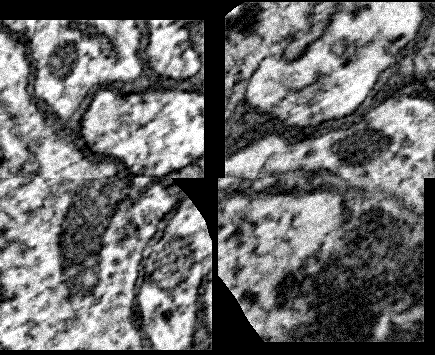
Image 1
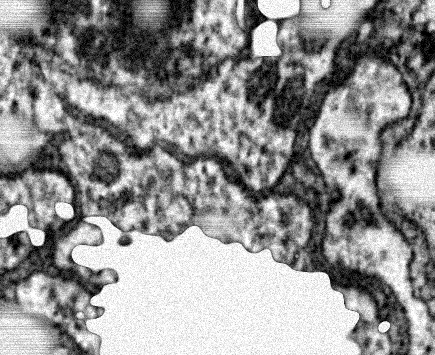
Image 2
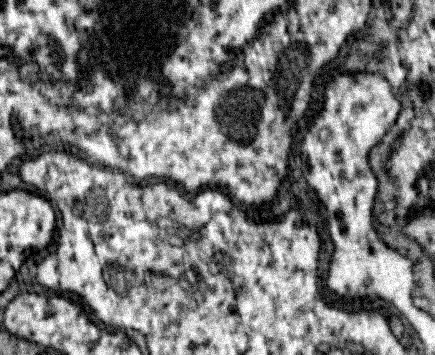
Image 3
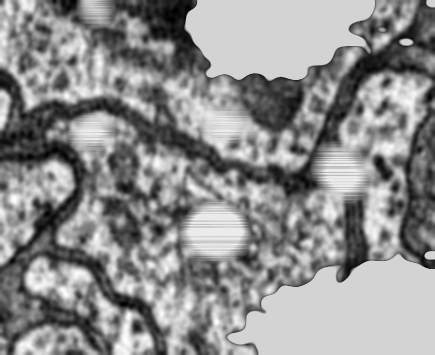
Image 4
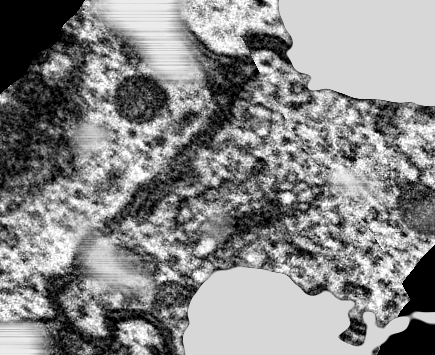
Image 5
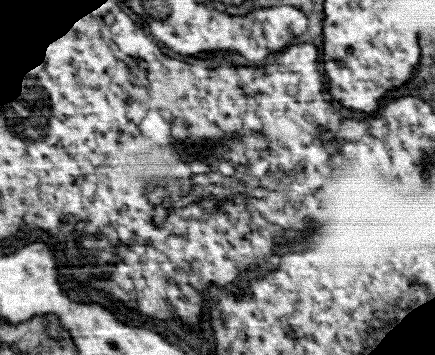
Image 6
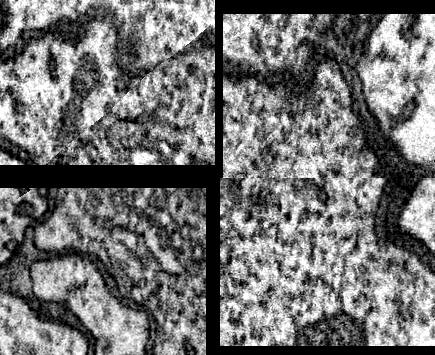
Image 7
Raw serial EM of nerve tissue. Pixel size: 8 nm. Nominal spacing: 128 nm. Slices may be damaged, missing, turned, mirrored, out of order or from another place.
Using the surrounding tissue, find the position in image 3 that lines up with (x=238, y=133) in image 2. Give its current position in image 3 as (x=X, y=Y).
(x=232, y=174)

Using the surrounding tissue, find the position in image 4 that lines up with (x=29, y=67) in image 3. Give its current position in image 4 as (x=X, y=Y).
(x=78, y=35)

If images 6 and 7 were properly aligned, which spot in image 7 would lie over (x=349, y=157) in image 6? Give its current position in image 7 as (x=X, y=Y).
(x=65, y=130)

